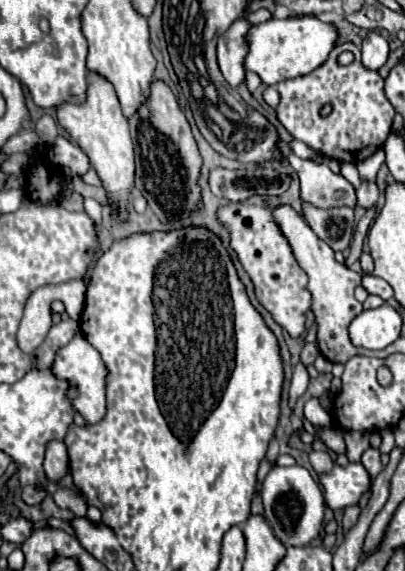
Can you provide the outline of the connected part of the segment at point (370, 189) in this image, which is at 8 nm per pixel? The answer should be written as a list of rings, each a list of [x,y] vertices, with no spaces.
[[[362,183],[360,189],[356,191],[358,197],[358,207],[370,209],[370,205],[374,205],[378,201],[378,187],[376,183]]]

